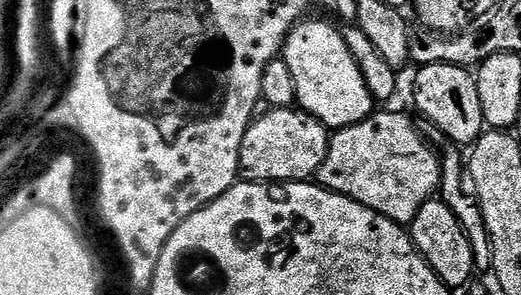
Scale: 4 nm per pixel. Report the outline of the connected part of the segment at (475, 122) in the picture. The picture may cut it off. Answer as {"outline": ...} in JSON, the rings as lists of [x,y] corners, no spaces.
{"outline":[[[435,62],[429,66],[420,66],[417,71],[416,106],[424,113],[423,117],[436,125],[449,143],[471,147],[486,130],[475,73],[452,62]]]}

